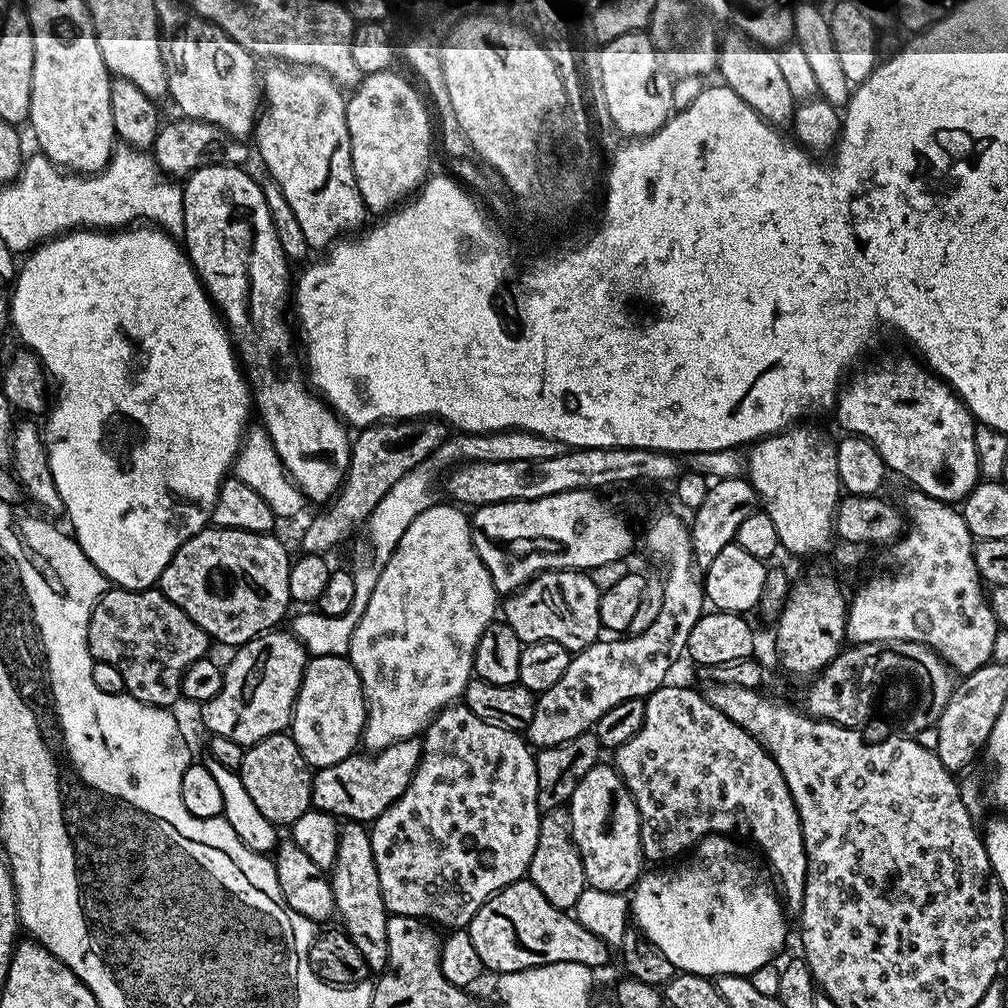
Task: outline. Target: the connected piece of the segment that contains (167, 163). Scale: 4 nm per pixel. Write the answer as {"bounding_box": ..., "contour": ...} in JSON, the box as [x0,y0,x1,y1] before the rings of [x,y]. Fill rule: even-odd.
{"bounding_box":[150,118,248,182],"contour":[[[175,118],[163,125],[156,140],[152,144],[150,153],[156,161],[156,165],[165,177],[180,182],[192,175],[199,168],[207,164],[218,166],[234,166],[235,168],[247,165],[248,148],[239,136],[226,134],[218,126],[201,120],[190,120],[187,118]]]}

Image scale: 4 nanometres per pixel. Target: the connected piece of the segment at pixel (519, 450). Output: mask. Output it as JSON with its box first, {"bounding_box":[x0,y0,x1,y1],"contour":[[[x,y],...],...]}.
{"bounding_box":[348,430,558,618],"contour":[[[509,430],[507,432],[492,432],[489,434],[452,434],[445,439],[444,443],[438,446],[438,450],[431,458],[424,460],[410,474],[398,478],[394,486],[378,502],[378,506],[372,511],[372,515],[366,521],[368,528],[368,540],[372,543],[372,560],[376,565],[360,564],[354,568],[352,577],[354,578],[354,606],[350,606],[348,616],[359,618],[366,610],[370,602],[370,594],[374,594],[374,586],[380,577],[380,568],[386,562],[390,562],[390,554],[398,546],[402,534],[418,518],[418,514],[425,512],[427,508],[433,507],[436,496],[436,475],[449,466],[459,465],[467,461],[490,462],[522,462],[523,460],[541,460],[542,458],[554,458],[558,451],[556,441],[550,438],[542,438],[533,432],[518,432]]]}

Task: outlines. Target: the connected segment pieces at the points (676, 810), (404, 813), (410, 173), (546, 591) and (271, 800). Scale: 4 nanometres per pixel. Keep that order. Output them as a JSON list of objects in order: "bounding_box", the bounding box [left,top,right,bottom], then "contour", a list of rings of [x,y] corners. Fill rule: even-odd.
[{"bounding_box":[614,682,808,909],"contour":[[[668,682],[650,693],[644,700],[644,705],[646,718],[642,722],[642,730],[638,730],[638,734],[634,734],[630,742],[615,749],[614,767],[624,779],[624,784],[638,806],[640,841],[645,861],[675,861],[695,848],[696,843],[704,836],[745,836],[764,851],[769,866],[780,875],[778,888],[782,893],[783,903],[789,909],[800,909],[804,901],[808,859],[804,853],[798,810],[786,786],[786,778],[782,778],[782,770],[778,770],[774,758],[770,758],[768,751],[750,734],[746,734],[746,730],[730,722],[730,718],[726,718],[722,710],[715,708],[703,691],[679,688],[673,682]]]},{"bounding_box":[370,702,540,930],"contour":[[[462,702],[449,704],[428,723],[422,733],[424,753],[418,762],[418,770],[406,786],[402,798],[398,798],[376,820],[371,821],[370,835],[374,846],[374,862],[378,866],[378,882],[382,886],[382,898],[389,913],[393,916],[419,916],[425,922],[445,924],[448,930],[467,929],[472,916],[496,892],[508,884],[521,879],[530,866],[530,858],[534,854],[534,846],[538,846],[540,833],[540,817],[538,806],[538,774],[536,773],[536,757],[527,739],[519,732],[511,732],[502,726],[490,726],[490,722],[482,722]]]},{"bounding_box":[346,72,432,213],"contour":[[[387,72],[367,73],[355,85],[353,96],[347,97],[346,126],[350,134],[350,158],[356,179],[358,194],[362,194],[364,207],[369,213],[387,213],[405,203],[424,183],[429,175],[428,159],[432,156],[432,124],[428,121],[428,112],[420,101],[420,96],[396,73]]]},{"bounding_box":[502,570,602,653],"contour":[[[565,570],[562,572],[541,572],[531,577],[525,588],[520,588],[508,601],[502,604],[503,623],[518,634],[521,645],[549,640],[566,646],[570,653],[578,653],[601,639],[602,629],[598,602],[601,585],[591,580],[584,570]]]},{"bounding_box":[239,731,314,826],"contour":[[[287,731],[270,734],[257,744],[247,745],[239,774],[246,794],[250,794],[250,802],[254,802],[260,813],[274,825],[290,826],[312,808],[314,772]]]}]

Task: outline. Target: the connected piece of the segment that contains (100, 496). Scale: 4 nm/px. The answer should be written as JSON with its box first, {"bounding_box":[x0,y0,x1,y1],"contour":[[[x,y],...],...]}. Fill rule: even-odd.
{"bounding_box":[10,227,254,592],"contour":[[[136,227],[112,231],[72,230],[29,251],[26,256],[28,261],[21,263],[16,273],[10,324],[13,329],[16,327],[16,332],[24,343],[21,345],[36,353],[51,383],[53,380],[60,384],[56,388],[56,400],[54,396],[54,403],[43,421],[45,424],[42,424],[42,433],[48,450],[50,472],[64,503],[66,520],[72,523],[74,539],[79,542],[86,558],[90,558],[90,562],[94,562],[94,566],[98,566],[98,570],[102,570],[104,577],[115,587],[143,592],[159,581],[162,570],[166,570],[170,558],[174,558],[181,544],[185,544],[203,528],[209,527],[220,487],[233,471],[236,455],[244,443],[244,433],[250,424],[248,412],[250,416],[254,401],[245,373],[238,363],[232,337],[209,300],[183,247],[159,227]]]}

